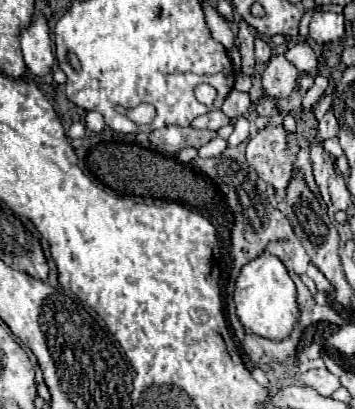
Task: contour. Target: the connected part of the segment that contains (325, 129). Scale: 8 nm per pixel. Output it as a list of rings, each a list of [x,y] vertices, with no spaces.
[[[328,111],[328,113],[324,115],[324,119],[320,121],[320,125],[318,125],[318,137],[320,137],[322,141],[326,141],[326,139],[332,139],[332,137],[336,137],[336,135],[338,135],[338,123],[336,123],[334,113]]]

